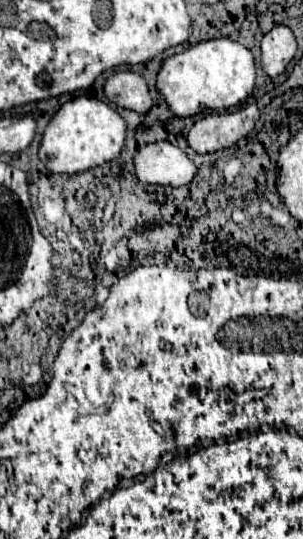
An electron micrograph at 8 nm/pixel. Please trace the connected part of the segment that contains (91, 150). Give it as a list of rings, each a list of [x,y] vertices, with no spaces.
[[[76,97],[66,101],[46,125],[38,157],[52,173],[82,173],[118,159],[124,149],[124,139],[126,123],[118,111],[92,97]]]

